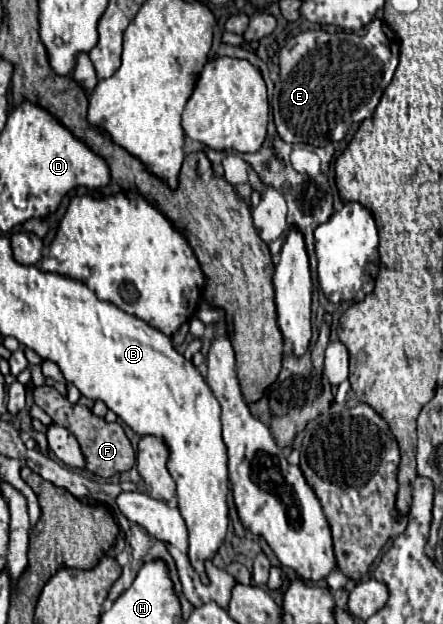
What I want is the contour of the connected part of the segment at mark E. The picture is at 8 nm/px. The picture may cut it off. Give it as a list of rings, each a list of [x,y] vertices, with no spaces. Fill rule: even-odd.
[[[373,19],[365,35],[327,33],[325,29],[299,33],[279,53],[281,73],[271,101],[279,137],[285,143],[307,143],[313,147],[321,147],[331,141],[341,141],[353,123],[361,123],[363,119],[373,115],[383,91],[391,83],[397,63],[399,63],[399,39],[381,19]]]

